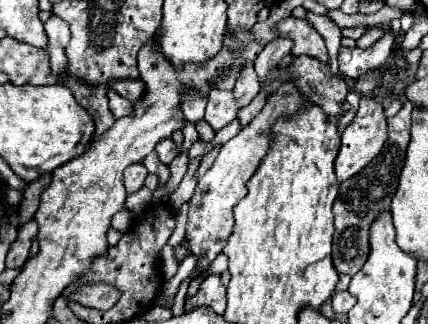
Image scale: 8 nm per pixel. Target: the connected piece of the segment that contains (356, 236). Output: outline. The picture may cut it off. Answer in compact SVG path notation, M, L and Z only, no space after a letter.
M406 99L398 115L388 119L388 141L382 147L380 155L368 163L368 167L340 183L338 199L334 203L334 243L332 243L332 259L338 273L354 275L362 269L370 251L370 225L378 219L380 213L390 209L390 201L398 187L398 175L402 171L402 163L406 159L406 147L410 141L410 113L412 103Z

